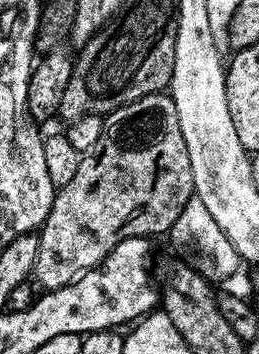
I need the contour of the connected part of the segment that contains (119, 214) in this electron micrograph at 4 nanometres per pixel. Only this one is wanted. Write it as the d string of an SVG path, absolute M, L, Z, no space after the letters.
M166 91L154 92L115 108L106 113L101 138L80 155L77 174L56 191L51 212L41 222L37 232L39 257L35 259L34 279L39 279L47 290L70 284L90 268L96 268L122 240L170 233L173 222L177 222L181 210L192 199L189 150L181 134L177 106L171 95Z

